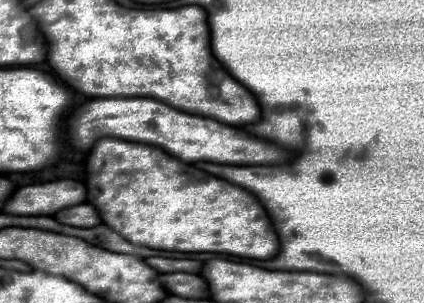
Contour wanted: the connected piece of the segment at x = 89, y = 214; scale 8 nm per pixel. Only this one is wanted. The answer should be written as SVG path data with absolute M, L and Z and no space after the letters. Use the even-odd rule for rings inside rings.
M87 202L85 204L77 204L77 206L63 208L53 218L57 222L61 222L61 224L77 226L77 228L93 228L93 226L101 224L101 220L97 216L97 210L91 204L87 204Z

